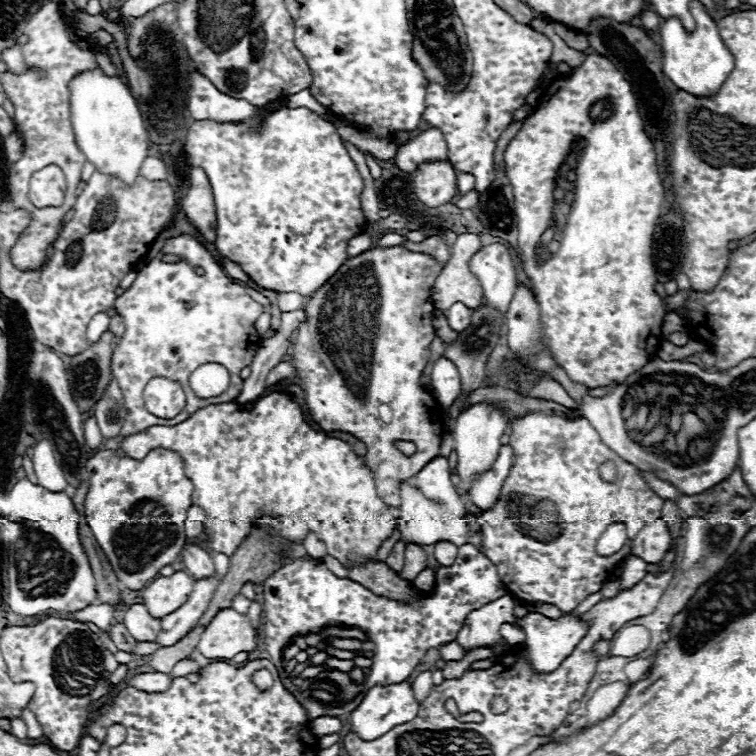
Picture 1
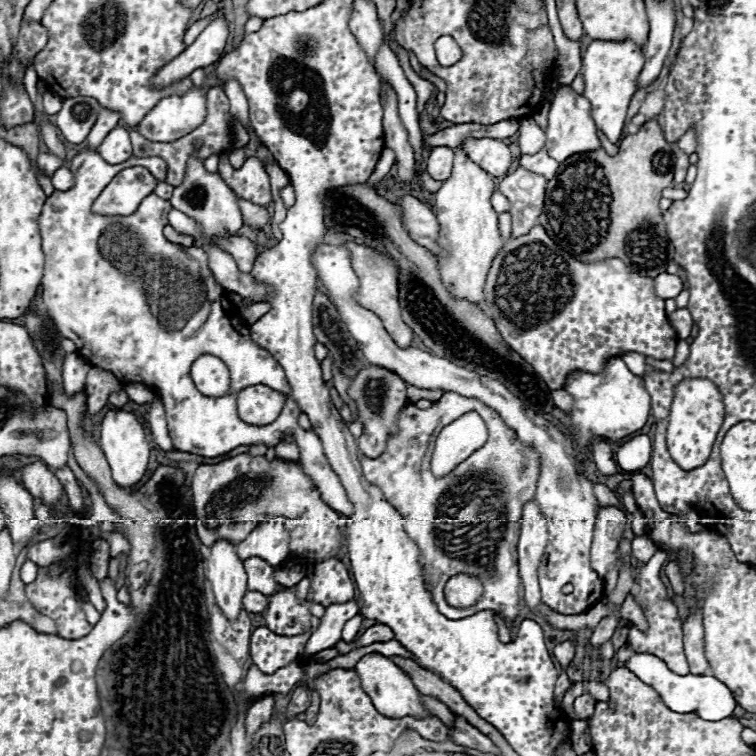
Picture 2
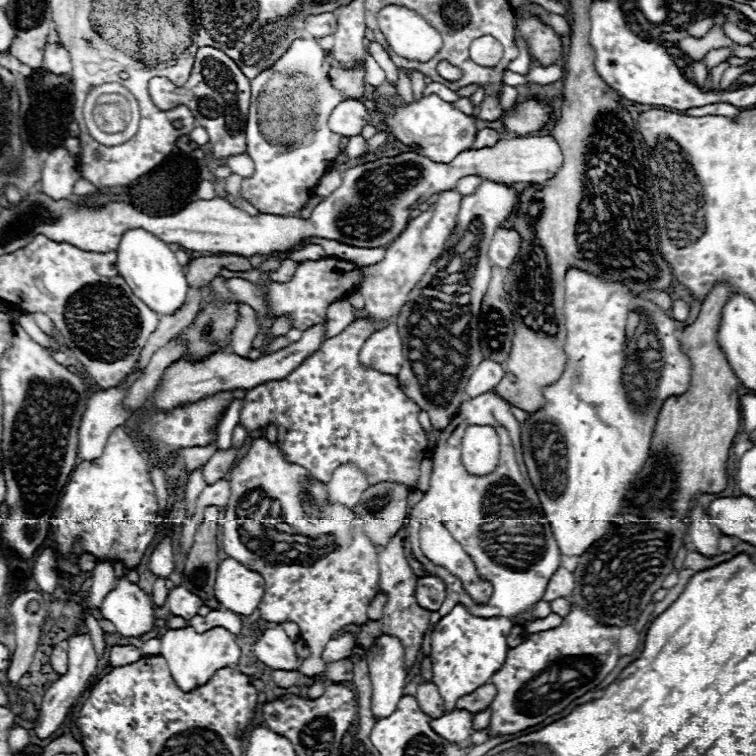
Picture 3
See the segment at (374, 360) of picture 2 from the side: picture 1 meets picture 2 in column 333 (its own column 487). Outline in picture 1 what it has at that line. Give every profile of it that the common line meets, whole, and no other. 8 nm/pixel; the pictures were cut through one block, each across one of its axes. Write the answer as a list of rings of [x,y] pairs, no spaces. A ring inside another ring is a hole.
[[[502,244],[482,246],[470,266],[484,290],[484,302],[504,314],[518,286],[518,272],[508,248]]]

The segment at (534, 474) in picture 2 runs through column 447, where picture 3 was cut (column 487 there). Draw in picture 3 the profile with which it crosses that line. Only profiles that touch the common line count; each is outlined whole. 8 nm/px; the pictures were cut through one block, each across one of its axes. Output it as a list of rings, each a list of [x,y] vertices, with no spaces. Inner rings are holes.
[[[494,392],[480,394],[472,400],[462,402],[460,412],[450,420],[450,424],[444,430],[438,430],[436,446],[432,452],[432,476],[430,476],[430,488],[424,494],[422,502],[414,508],[412,514],[424,514],[424,516],[436,516],[440,522],[448,528],[452,538],[464,548],[464,552],[474,558],[476,572],[480,574],[482,580],[490,580],[494,592],[490,600],[482,606],[470,600],[466,590],[462,588],[460,580],[444,566],[434,564],[428,560],[418,544],[418,530],[412,530],[410,540],[416,558],[424,564],[428,572],[438,574],[444,584],[446,584],[446,598],[442,602],[442,608],[438,610],[440,616],[446,616],[456,604],[464,604],[472,614],[478,616],[516,616],[520,612],[526,612],[530,606],[534,606],[538,600],[542,600],[542,594],[546,590],[546,584],[554,570],[560,568],[560,548],[554,540],[554,534],[550,530],[548,520],[542,514],[542,506],[538,500],[538,494],[534,486],[528,480],[526,466],[522,462],[522,448],[520,448],[520,422],[510,414],[508,402],[496,396]],[[468,426],[496,426],[508,432],[514,454],[516,454],[516,464],[518,470],[494,470],[488,476],[476,478],[466,472],[462,460],[460,460],[460,444],[464,430]],[[496,532],[496,534],[488,534]],[[456,586],[460,590],[456,590]]]

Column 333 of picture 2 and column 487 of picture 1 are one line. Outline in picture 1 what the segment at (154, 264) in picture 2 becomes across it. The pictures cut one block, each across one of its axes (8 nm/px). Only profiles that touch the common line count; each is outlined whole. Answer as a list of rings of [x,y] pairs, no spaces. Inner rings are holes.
[[[502,446],[494,466],[490,470],[486,470],[486,474],[480,474],[478,478],[474,478],[468,498],[476,506],[480,506],[482,510],[488,510],[494,506],[494,502],[498,500],[502,482],[506,480],[508,472],[510,472],[512,460],[514,460],[514,450],[510,446]]]

